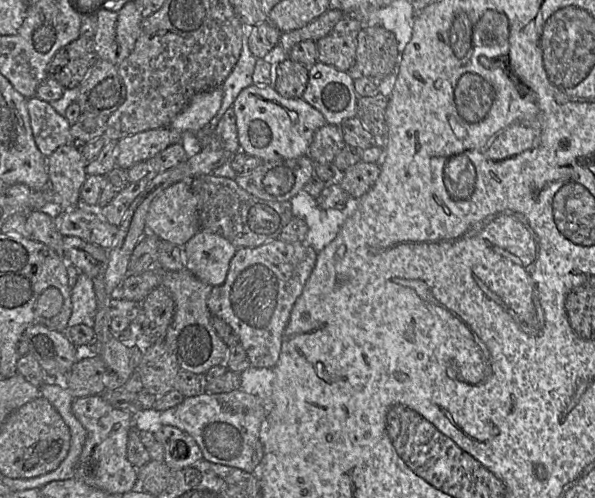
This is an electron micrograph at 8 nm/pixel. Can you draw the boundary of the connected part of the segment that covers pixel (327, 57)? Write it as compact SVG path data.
M333 34L317 40L318 62L340 71L351 71L356 59L355 35Z

